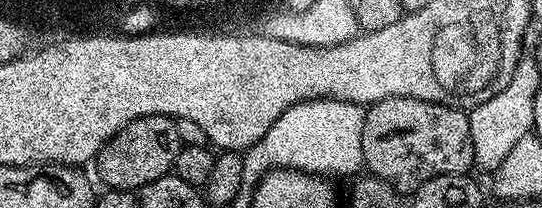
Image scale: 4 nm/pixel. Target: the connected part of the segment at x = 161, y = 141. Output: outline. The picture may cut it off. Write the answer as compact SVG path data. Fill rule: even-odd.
M167 115L140 116L126 127L119 129L97 154L95 166L106 188L126 191L162 179L174 170L177 154L183 146L178 125Z

